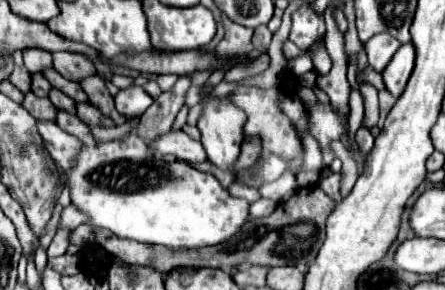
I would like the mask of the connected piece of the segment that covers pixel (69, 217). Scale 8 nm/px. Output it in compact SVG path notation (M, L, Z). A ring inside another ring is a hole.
M68 205L62 213L62 221L60 221L60 227L68 227L68 229L76 229L78 225L82 223L88 223L88 217L84 217L80 213L80 209L76 209L74 205Z

